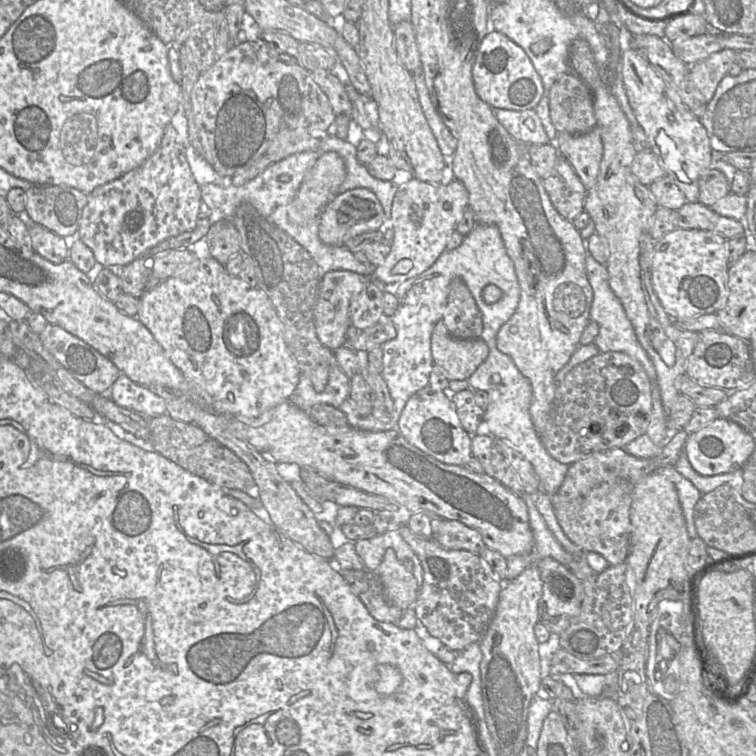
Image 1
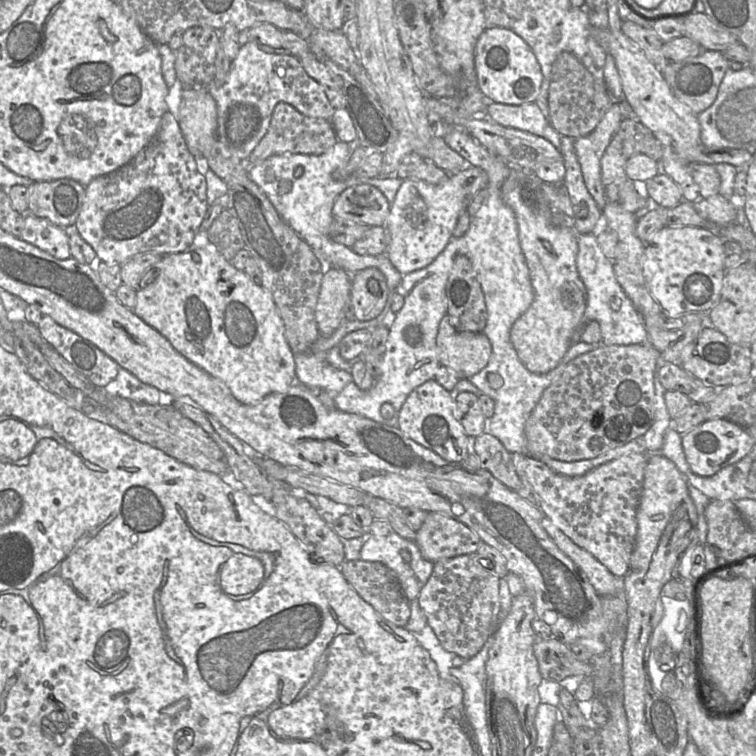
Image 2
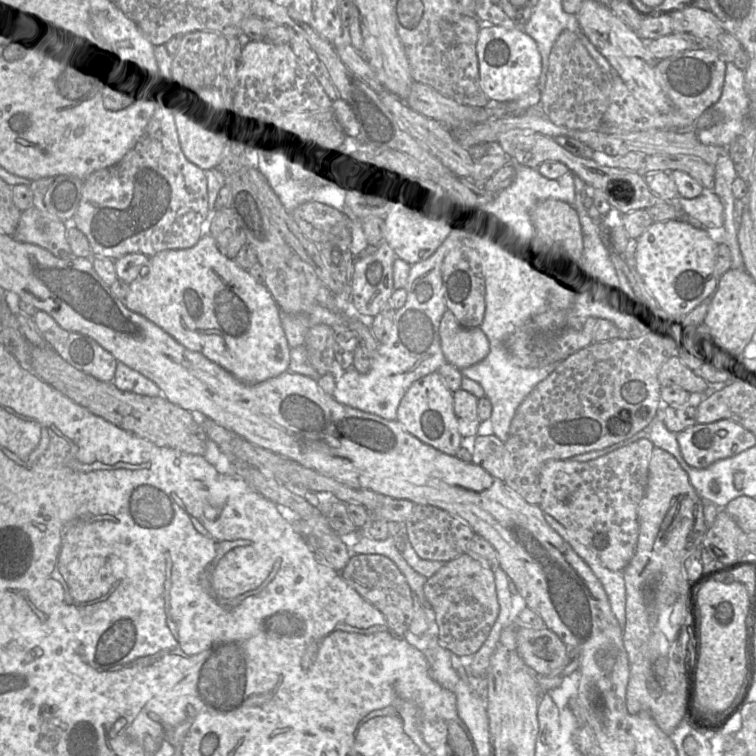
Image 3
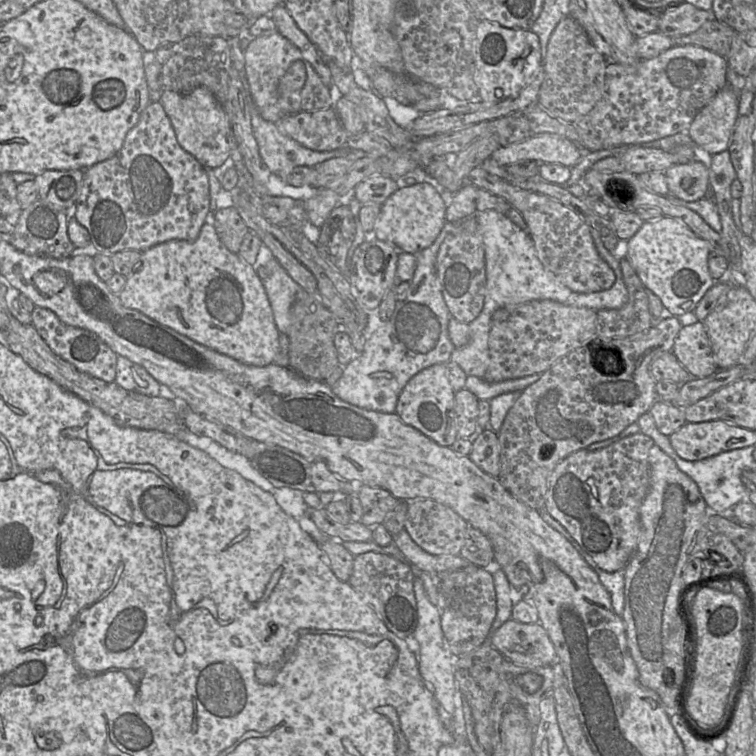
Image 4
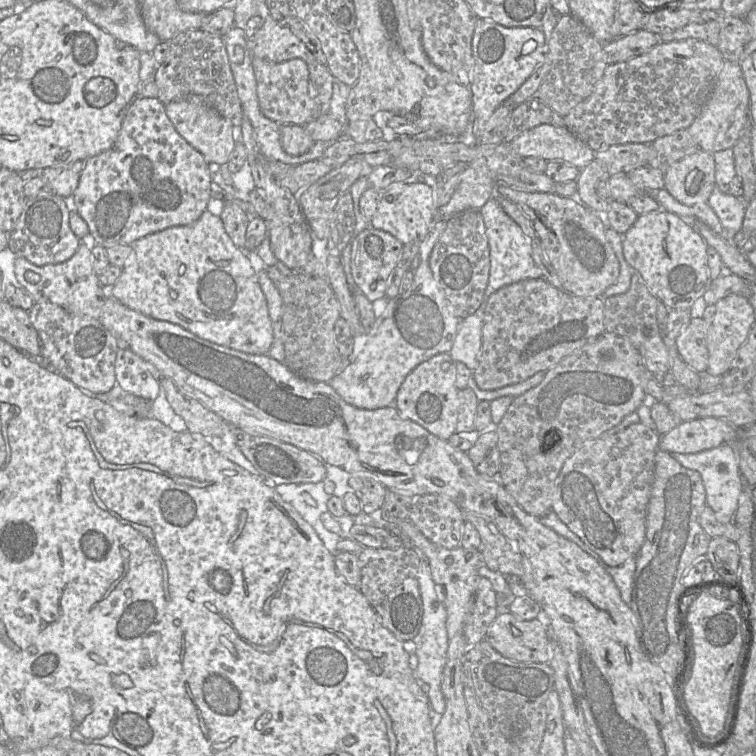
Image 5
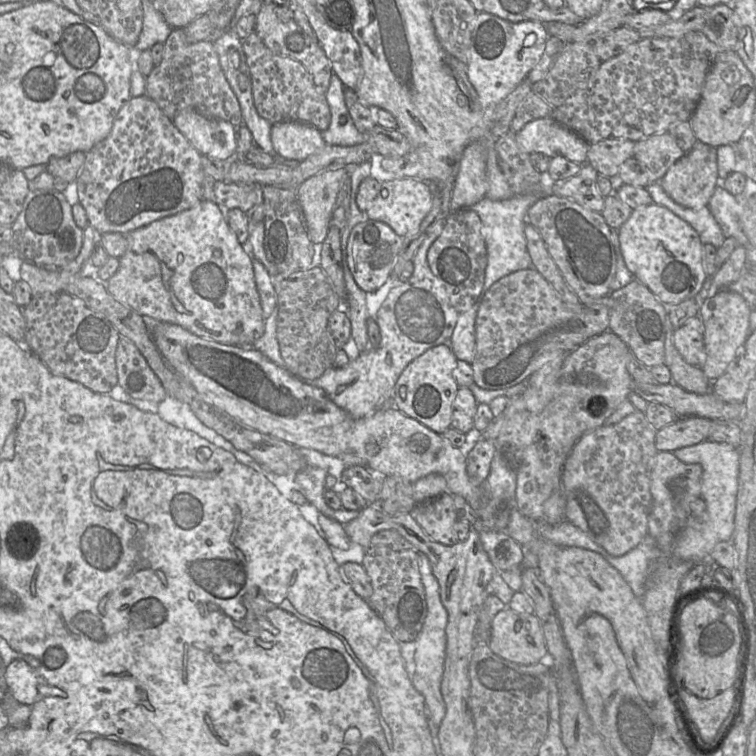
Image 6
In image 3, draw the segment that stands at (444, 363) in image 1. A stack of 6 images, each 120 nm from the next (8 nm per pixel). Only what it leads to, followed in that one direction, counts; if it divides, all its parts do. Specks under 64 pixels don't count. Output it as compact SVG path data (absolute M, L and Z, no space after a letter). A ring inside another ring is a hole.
M446 309L440 327L440 346L447 363L459 370L482 361L489 353L489 341L479 327L464 328Z

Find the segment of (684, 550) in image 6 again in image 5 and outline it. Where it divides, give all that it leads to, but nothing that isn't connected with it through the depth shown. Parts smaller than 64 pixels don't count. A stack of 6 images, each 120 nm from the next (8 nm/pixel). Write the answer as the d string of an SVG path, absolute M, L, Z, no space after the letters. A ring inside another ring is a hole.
M723 444L692 454L671 453L671 456L685 468L700 474L706 492L706 505L714 511L720 521L732 522L744 488L744 480L739 471L739 455L733 444Z

